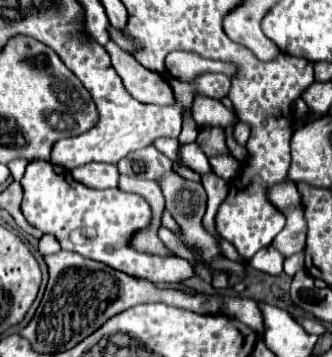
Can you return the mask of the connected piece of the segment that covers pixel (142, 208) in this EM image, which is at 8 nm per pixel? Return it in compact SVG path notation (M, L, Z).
M30 161L20 183L24 183L22 213L26 221L42 233L54 235L64 251L80 253L82 257L106 263L108 267L124 271L132 277L154 281L156 285L182 283L192 277L192 263L176 257L138 253L128 245L130 235L150 223L150 205L144 197L120 191L118 187L102 191L90 189L76 183L70 171L50 161Z

